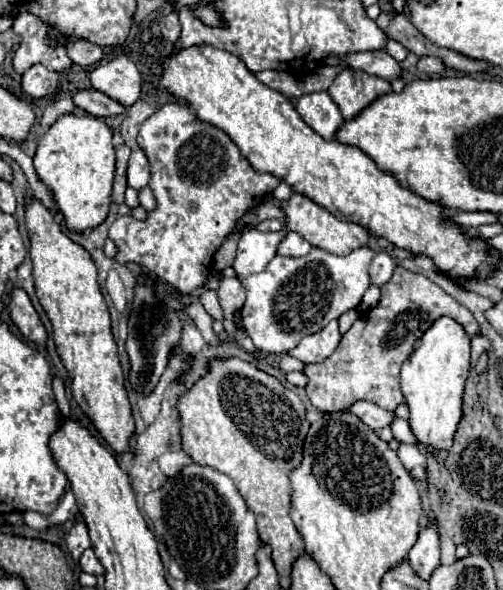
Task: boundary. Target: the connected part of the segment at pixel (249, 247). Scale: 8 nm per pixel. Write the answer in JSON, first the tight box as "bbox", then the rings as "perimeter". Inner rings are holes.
{"bbox":[232,229,286,279],"perimeter":[[[258,229],[244,231],[238,241],[238,255],[232,265],[238,273],[238,279],[248,277],[250,273],[264,271],[268,261],[276,255],[276,247],[286,237],[286,233],[286,229],[268,233],[262,233]]]}

